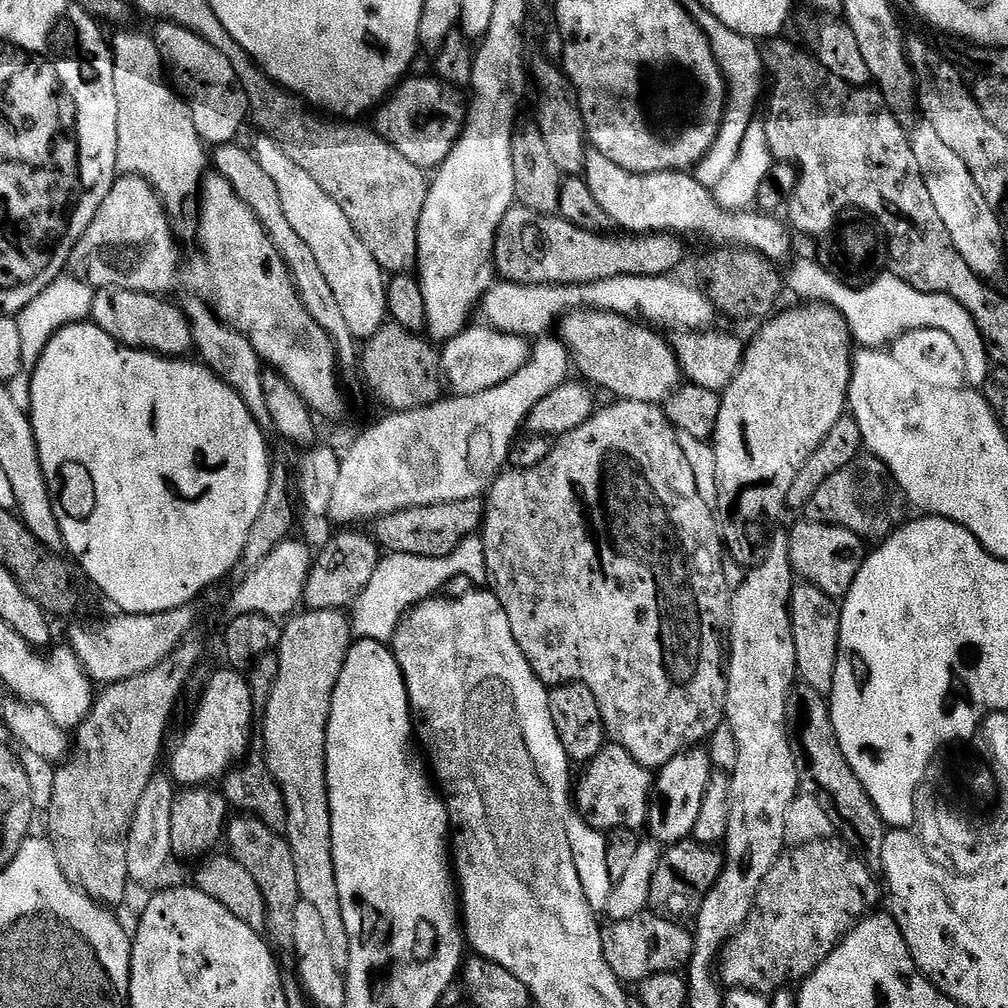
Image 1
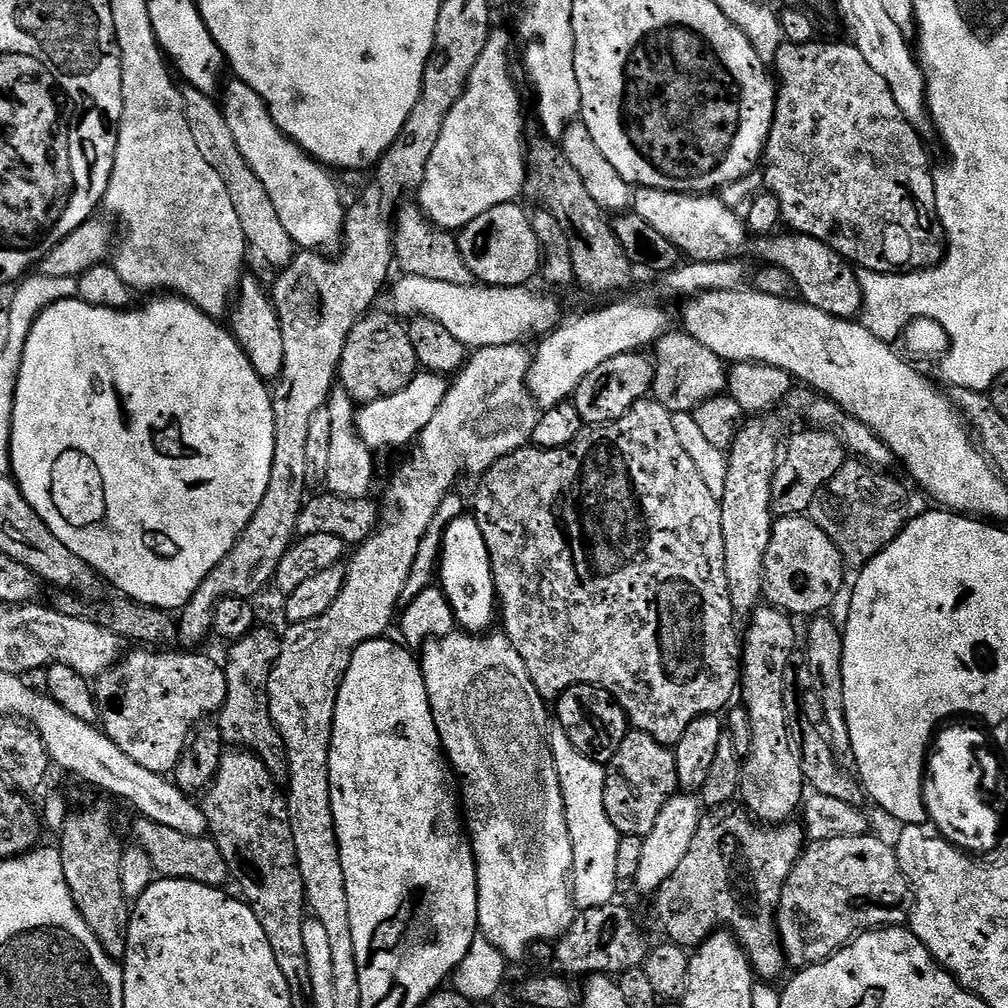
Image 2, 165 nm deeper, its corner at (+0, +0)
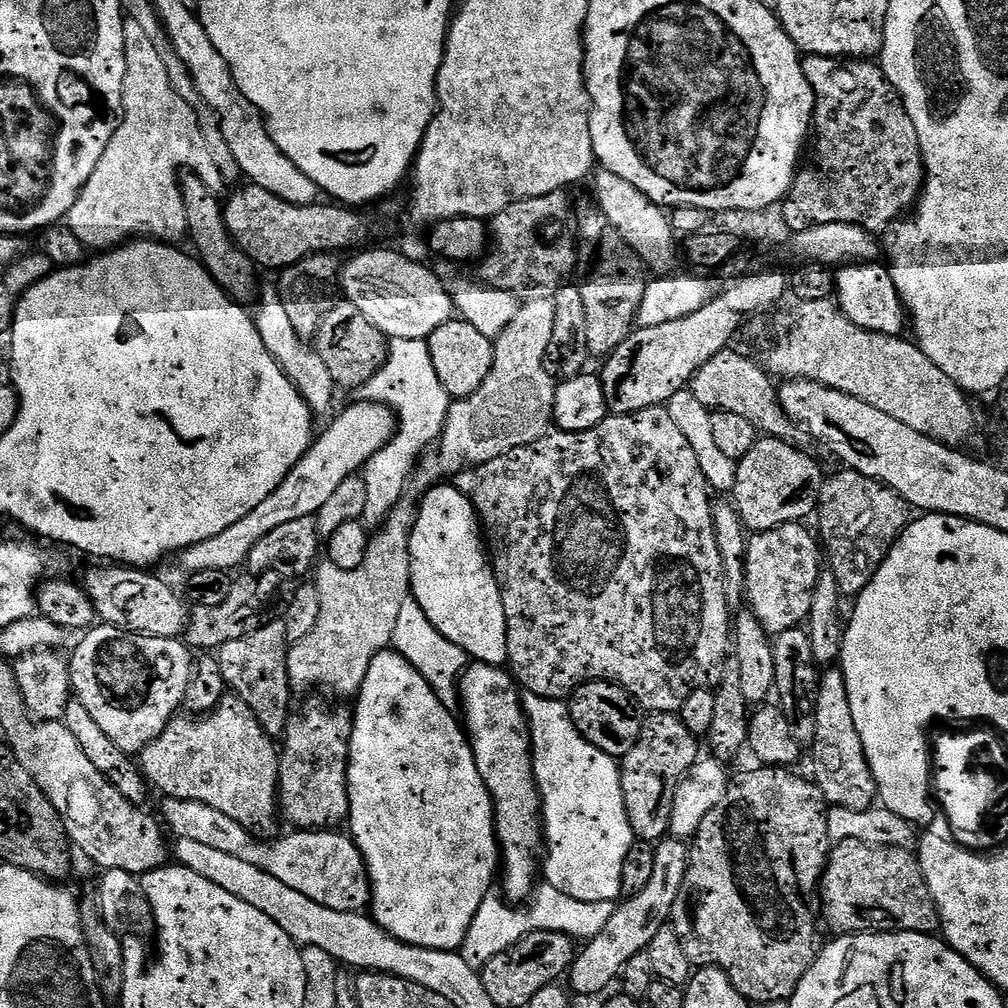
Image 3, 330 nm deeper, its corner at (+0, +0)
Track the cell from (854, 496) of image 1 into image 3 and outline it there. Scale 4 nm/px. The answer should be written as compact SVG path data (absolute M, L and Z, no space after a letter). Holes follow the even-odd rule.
M840 470L837 476L829 475L824 481L822 486L822 494L820 495L820 503L818 505L818 517L820 516L820 532L818 528L818 536L822 541L823 547L826 549L826 556L832 559L832 564L830 564L830 571L834 574L834 578L838 582L840 587L840 595L844 598L855 598L859 596L862 590L866 590L866 586L874 578L874 574L882 566L882 562L890 554L890 550L897 544L900 540L900 535L904 533L904 529L908 527L910 523L910 505L907 504L901 496L894 490L890 490L882 482L878 482L874 478L866 478L866 474L858 474L857 472L851 470Z

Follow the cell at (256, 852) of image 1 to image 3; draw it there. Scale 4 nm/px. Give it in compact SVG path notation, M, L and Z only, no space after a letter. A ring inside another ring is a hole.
M234 694L225 695L224 700L207 716L180 720L173 718L164 733L154 742L150 742L138 754L140 771L144 779L153 789L161 788L165 797L173 800L193 800L206 802L206 806L214 806L214 810L222 810L222 814L234 818L238 826L250 830L255 836L272 838L277 835L276 827L282 824L280 805L280 752L273 737L262 730L258 718L254 718L254 710L246 706Z

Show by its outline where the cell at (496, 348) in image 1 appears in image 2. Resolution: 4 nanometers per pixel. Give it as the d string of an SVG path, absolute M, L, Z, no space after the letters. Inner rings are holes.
M420 370L415 378L406 386L406 390L398 390L398 394L390 394L378 398L378 402L363 405L356 414L356 431L360 433L362 442L373 450L379 448L400 448L417 439L420 431L434 418L438 406L442 406L442 398L446 398L449 381L443 375Z

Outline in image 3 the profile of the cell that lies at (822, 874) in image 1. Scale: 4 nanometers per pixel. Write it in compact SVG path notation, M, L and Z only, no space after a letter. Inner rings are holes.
M842 842L833 847L832 853L828 855L828 865L824 876L820 880L818 893L819 903L822 905L822 920L825 925L829 924L836 934L855 934L858 932L926 932L935 933L940 928L940 915L936 909L934 898L930 894L930 886L926 886L926 878L920 869L919 859L907 848L875 848L862 842Z

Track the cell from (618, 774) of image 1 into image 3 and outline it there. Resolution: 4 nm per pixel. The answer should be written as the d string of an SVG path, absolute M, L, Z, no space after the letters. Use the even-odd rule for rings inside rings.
M653 712L645 715L643 722L638 742L634 742L634 750L630 750L630 754L626 754L619 761L622 798L626 806L626 814L630 818L633 837L640 842L659 842L670 832L670 814L674 810L674 794L678 794L678 786L688 777L688 771L696 765L701 752L699 746L696 745L699 744L698 737L690 730L686 730L686 722L682 722L677 713Z

